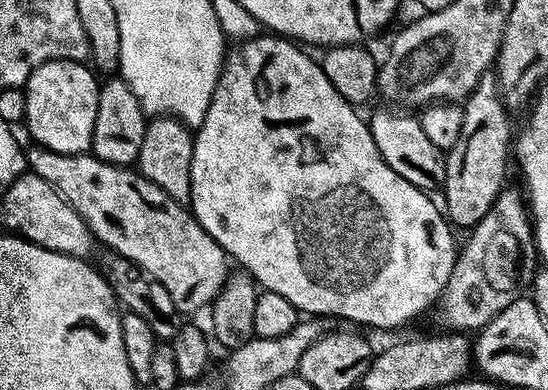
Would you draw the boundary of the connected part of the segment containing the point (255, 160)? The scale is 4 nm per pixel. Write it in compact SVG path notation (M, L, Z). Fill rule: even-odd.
M264 35L268 37L249 36L247 39L241 40L237 49L229 48L227 50L223 66L220 71L220 78L216 84L216 90L212 96L210 107L206 111L206 119L200 124L200 128L195 130L194 140L192 142L192 166L190 167L190 183L192 184L192 199L190 202L190 212L198 219L198 223L203 227L209 235L216 240L225 253L233 262L236 261L243 272L250 274L253 282L261 290L269 289L278 295L282 295L282 299L290 299L290 303L294 303L294 307L304 315L324 315L320 313L329 313L332 317L346 317L350 321L357 321L360 325L373 325L376 329L392 329L395 325L404 325L407 321L412 321L416 317L416 313L420 313L428 304L439 302L440 292L444 289L444 284L450 279L450 271L456 262L458 252L457 242L452 242L453 226L446 220L445 214L442 212L441 206L431 201L429 194L425 190L414 187L414 183L406 183L406 179L402 179L402 175L398 175L398 171L394 171L394 167L390 167L386 163L386 159L382 159L382 155L378 151L378 147L372 138L372 130L369 122L359 117L357 106L352 105L346 99L342 99L342 95L338 95L338 91L334 91L334 83L330 83L330 79L326 79L324 74L324 66L319 60L316 61L312 57L307 57L303 53L305 50L299 44L293 43L289 38L279 35Z

